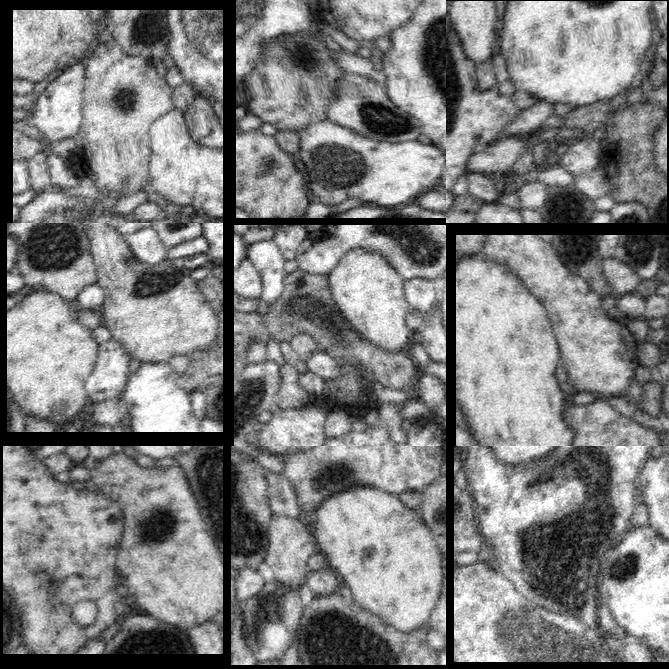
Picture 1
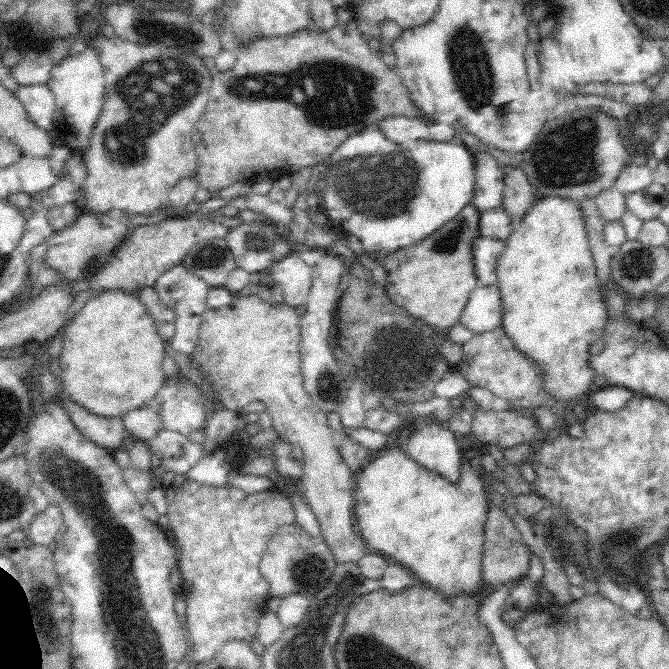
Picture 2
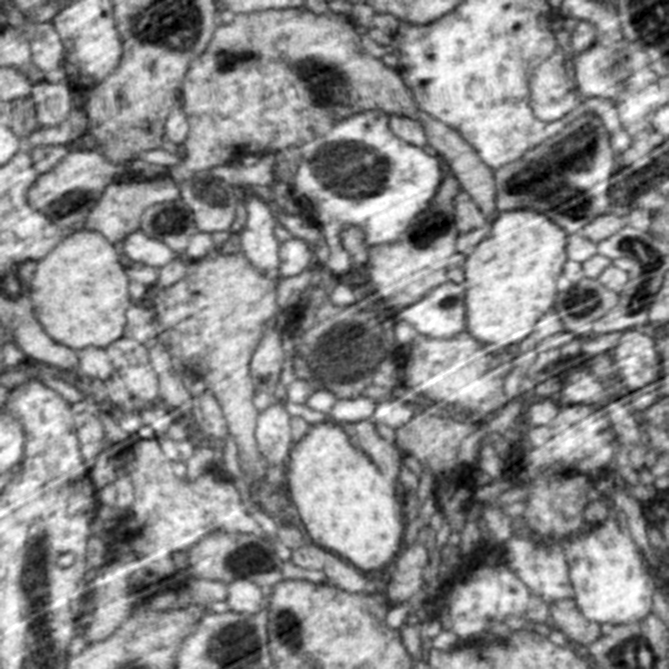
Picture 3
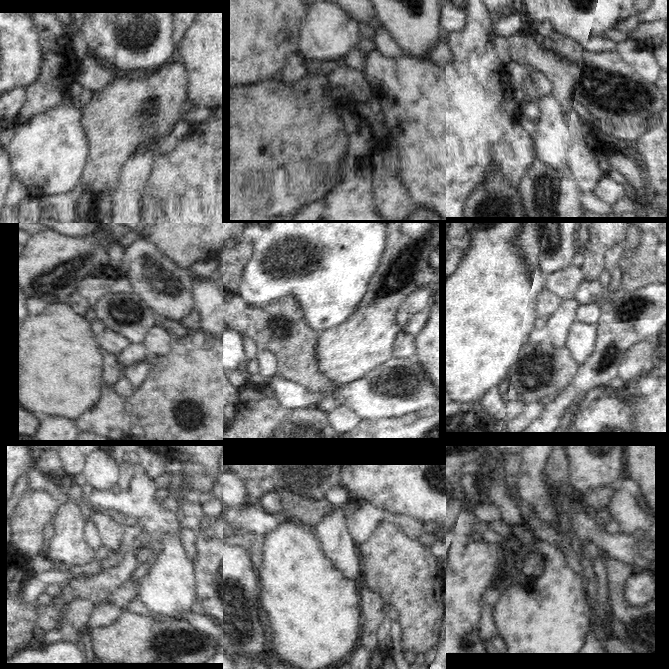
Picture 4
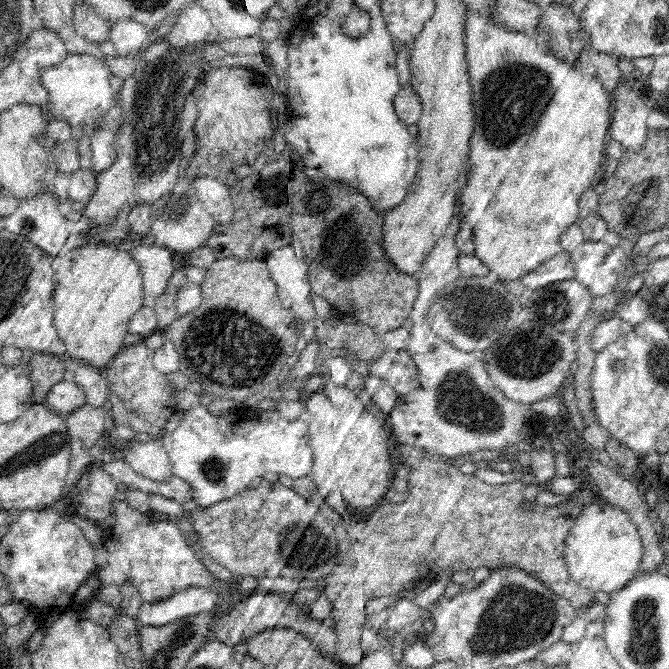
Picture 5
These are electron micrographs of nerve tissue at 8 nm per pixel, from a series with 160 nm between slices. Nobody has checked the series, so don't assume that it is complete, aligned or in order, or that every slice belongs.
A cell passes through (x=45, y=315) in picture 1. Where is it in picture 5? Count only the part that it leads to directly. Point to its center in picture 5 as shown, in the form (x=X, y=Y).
(x=96, y=290)

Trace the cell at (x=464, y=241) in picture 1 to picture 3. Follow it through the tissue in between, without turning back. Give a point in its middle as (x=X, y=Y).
(x=280, y=77)

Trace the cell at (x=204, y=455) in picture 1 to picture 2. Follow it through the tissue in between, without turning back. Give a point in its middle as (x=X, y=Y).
(x=294, y=562)

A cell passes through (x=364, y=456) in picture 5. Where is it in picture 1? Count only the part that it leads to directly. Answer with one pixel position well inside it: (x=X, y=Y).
(x=391, y=563)

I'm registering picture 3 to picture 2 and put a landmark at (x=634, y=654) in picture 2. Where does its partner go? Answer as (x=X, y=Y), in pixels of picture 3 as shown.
(x=540, y=668)

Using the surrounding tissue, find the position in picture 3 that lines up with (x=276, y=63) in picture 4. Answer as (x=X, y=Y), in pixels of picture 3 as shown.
(x=291, y=1)

